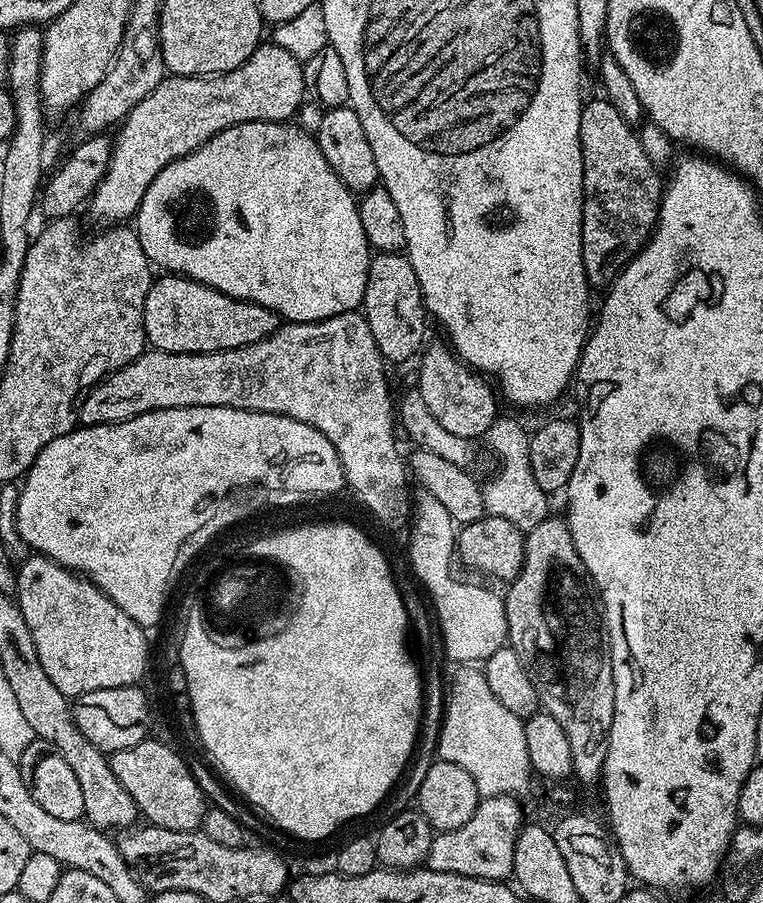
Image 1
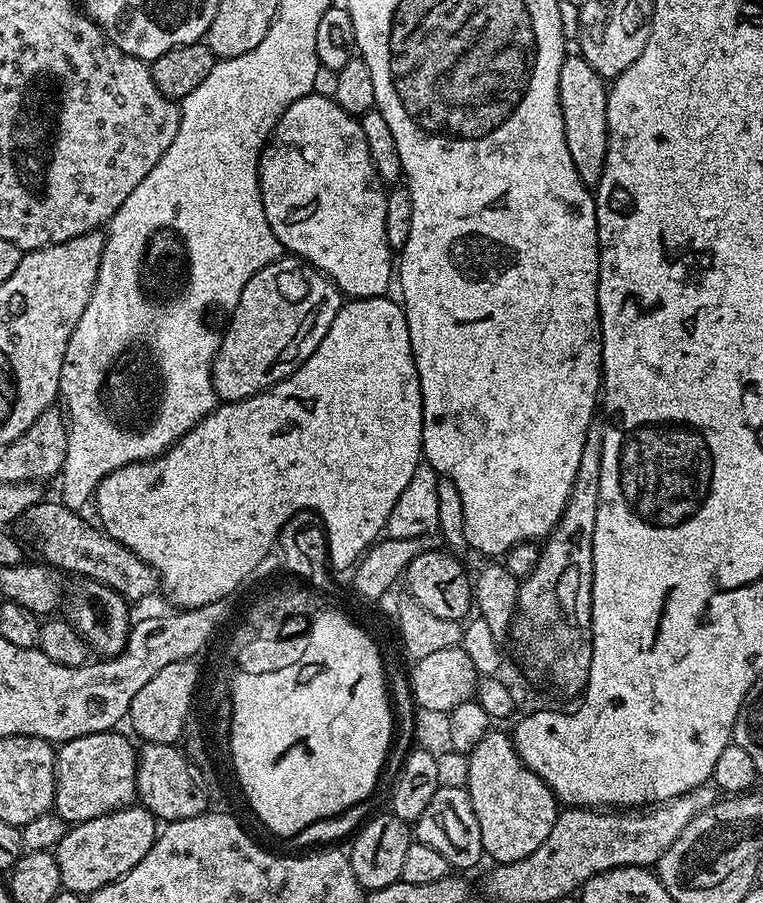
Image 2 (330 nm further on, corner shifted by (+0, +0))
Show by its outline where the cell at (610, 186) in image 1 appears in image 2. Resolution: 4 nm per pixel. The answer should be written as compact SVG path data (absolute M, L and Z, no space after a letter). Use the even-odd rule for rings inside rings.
M565 55L562 70L558 74L558 98L562 106L562 122L566 130L566 150L570 150L574 170L578 170L582 182L589 186L595 186L600 181L606 162L608 89L609 85L605 77L599 76L594 66L590 66L590 62L586 62L584 56Z

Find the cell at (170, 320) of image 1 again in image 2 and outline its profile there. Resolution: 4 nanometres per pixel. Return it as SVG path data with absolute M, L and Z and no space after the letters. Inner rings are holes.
M291 254L262 266L262 270L246 282L242 298L231 309L228 329L223 329L216 357L212 359L212 385L217 401L245 400L294 374L294 370L298 370L298 366L318 350L318 342L326 338L330 322L334 322L341 303L342 293L333 280Z

